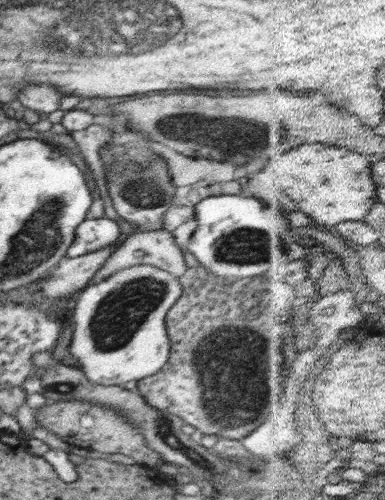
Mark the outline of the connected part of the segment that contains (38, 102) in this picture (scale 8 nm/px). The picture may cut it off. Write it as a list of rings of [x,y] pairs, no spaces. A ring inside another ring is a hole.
[[[25,84],[18,93],[17,99],[24,107],[46,116],[60,107],[60,101],[65,96],[58,88],[50,84]]]

